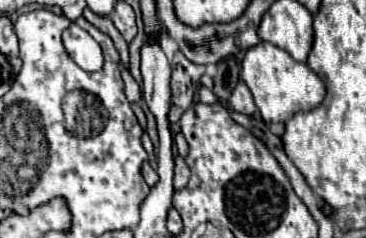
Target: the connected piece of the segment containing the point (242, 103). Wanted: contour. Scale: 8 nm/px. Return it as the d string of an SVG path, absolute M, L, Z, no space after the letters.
M240 82L232 96L230 96L230 108L234 112L240 112L240 114L246 114L246 116L254 116L256 112L256 106L254 106L254 100L252 100L252 94L250 90L244 86L244 82Z

